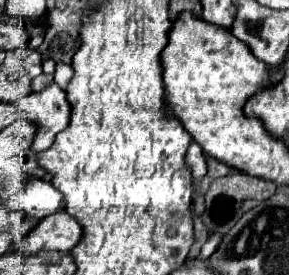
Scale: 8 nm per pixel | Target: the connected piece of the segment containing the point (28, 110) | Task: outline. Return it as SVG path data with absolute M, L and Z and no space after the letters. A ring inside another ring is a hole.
M52 82L48 88L40 92L32 92L24 96L18 102L18 110L22 118L30 122L38 122L38 130L42 130L42 134L34 138L32 144L34 152L42 152L50 148L56 134L64 130L70 120L70 106L66 102L66 92L56 82Z

